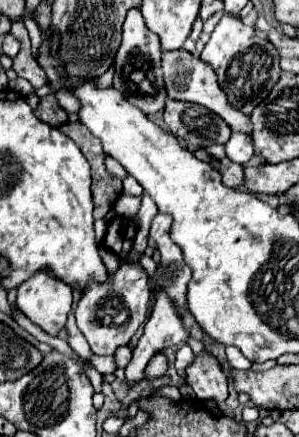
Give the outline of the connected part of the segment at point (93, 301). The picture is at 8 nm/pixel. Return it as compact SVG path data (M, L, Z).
M121 265L121 269L109 275L107 283L91 283L83 293L75 311L77 327L87 337L91 351L97 355L113 355L119 345L127 345L139 325L149 315L149 285L147 273L139 265Z

